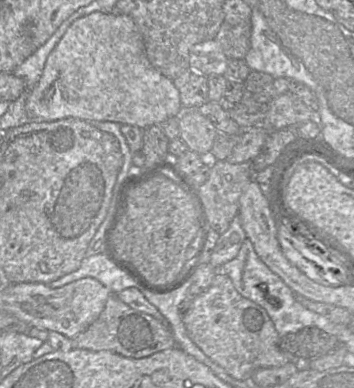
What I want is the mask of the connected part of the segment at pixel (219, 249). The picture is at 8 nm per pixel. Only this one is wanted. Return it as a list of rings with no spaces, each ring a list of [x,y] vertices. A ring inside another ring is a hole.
[[[237,215],[231,221],[228,229],[219,236],[211,253],[210,263],[219,269],[223,264],[234,259],[245,239],[246,234]]]

